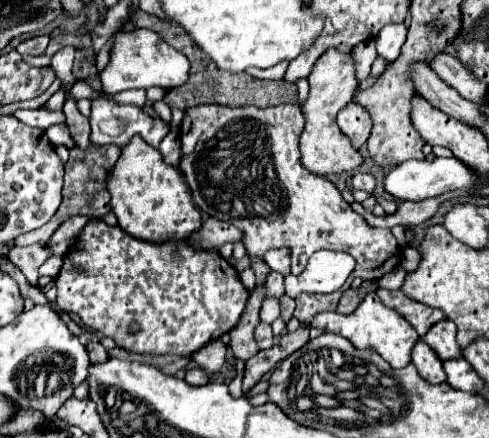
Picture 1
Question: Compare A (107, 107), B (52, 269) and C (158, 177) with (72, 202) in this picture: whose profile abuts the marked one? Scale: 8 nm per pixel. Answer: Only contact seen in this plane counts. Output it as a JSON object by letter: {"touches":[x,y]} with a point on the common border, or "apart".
{"A":{"touches":[106,144]},"B":"apart","C":{"touches":[108,177]}}

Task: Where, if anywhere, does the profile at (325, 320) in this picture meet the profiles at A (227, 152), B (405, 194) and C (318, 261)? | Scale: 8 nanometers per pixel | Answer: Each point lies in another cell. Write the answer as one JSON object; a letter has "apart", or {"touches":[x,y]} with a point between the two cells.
{"A":{"touches":[321,312]},"B":"apart","C":"apart"}

